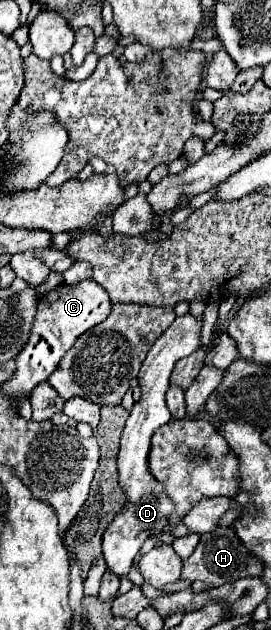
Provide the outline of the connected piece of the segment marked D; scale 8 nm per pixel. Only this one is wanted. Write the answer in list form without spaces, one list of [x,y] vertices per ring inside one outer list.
[[[192,315],[176,317],[174,323],[160,335],[160,339],[156,339],[138,373],[142,395],[140,401],[136,401],[130,411],[130,417],[122,431],[120,451],[118,451],[118,485],[126,493],[126,507],[120,515],[114,517],[114,521],[108,525],[102,537],[102,553],[106,565],[116,575],[128,575],[134,557],[138,555],[144,541],[148,537],[162,535],[166,531],[168,517],[174,513],[174,503],[166,495],[164,485],[148,471],[148,451],[150,451],[150,439],[156,433],[156,429],[160,429],[164,423],[172,419],[164,401],[166,389],[170,385],[168,377],[176,361],[182,359],[184,355],[190,355],[200,345],[200,327],[202,321],[194,319]]]

